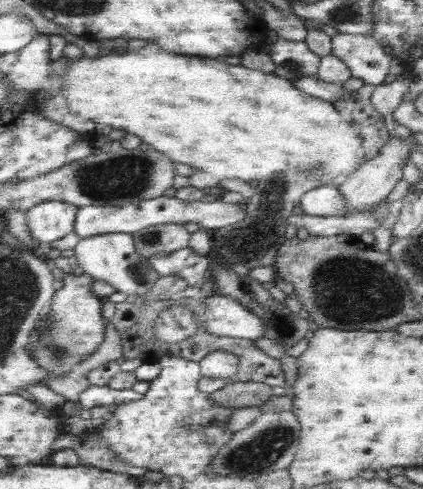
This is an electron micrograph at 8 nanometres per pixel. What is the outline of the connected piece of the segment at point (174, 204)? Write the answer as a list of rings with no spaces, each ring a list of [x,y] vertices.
[[[160,196],[154,199],[132,201],[132,203],[126,203],[126,205],[96,205],[79,208],[76,214],[74,233],[82,238],[112,232],[133,234],[153,225],[169,223],[180,225],[197,223],[202,229],[213,232],[240,221],[242,217],[244,217],[244,202],[235,204],[223,202],[220,199],[187,202],[176,198],[176,196]]]

